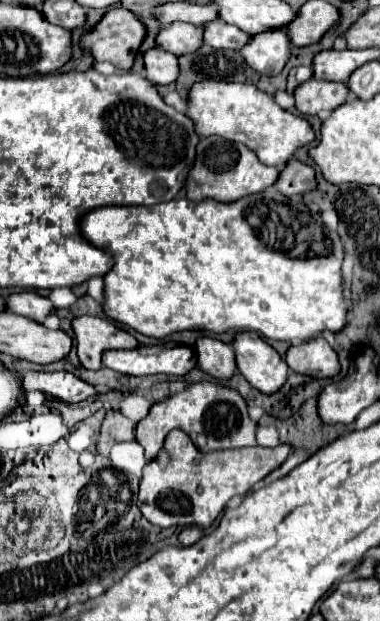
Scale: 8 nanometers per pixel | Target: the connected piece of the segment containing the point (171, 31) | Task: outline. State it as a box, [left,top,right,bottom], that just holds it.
[155,21,203,55]

